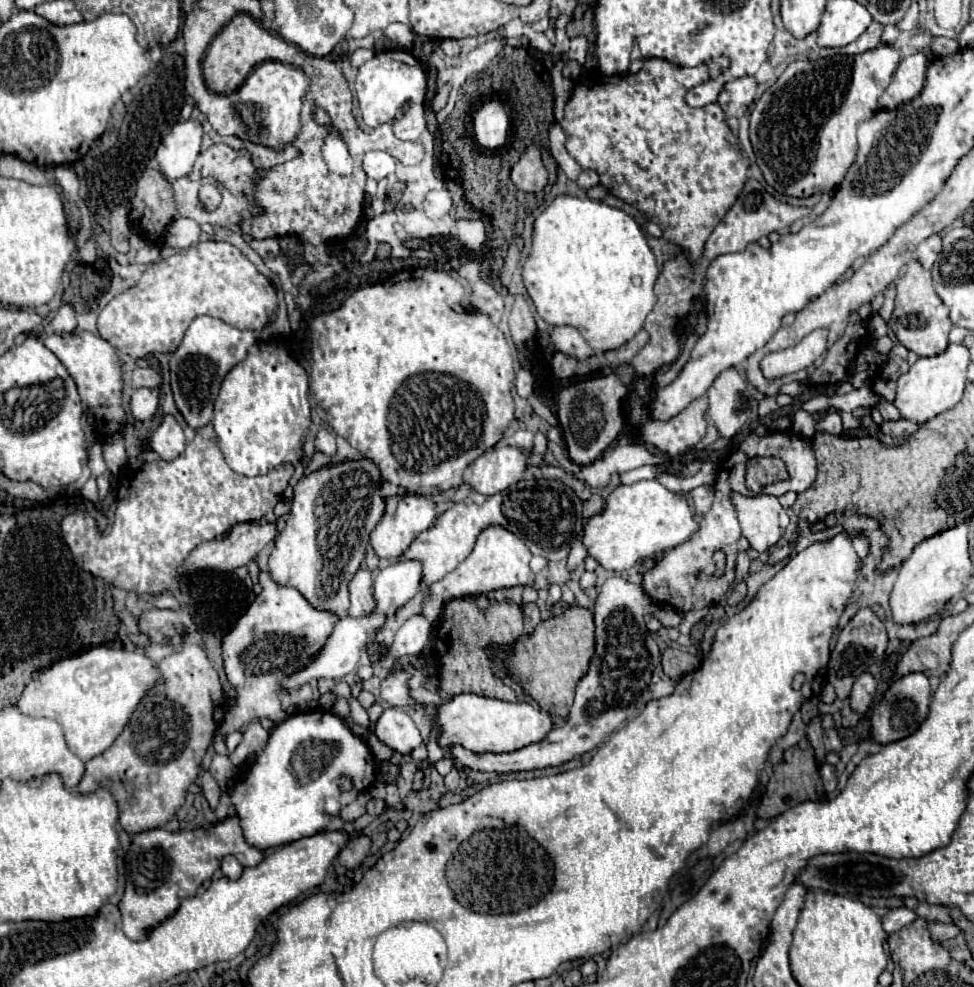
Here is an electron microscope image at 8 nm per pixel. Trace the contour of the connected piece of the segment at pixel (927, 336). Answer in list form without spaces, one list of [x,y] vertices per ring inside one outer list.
[[[918,261],[908,263],[906,273],[896,281],[896,309],[892,313],[890,327],[898,341],[920,357],[940,355],[948,347],[948,333],[952,329],[948,309],[932,287],[930,271],[926,271]]]

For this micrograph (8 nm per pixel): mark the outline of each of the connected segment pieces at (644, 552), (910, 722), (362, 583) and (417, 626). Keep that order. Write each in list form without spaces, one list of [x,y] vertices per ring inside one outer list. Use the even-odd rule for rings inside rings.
[[[658,479],[620,485],[606,497],[606,511],[588,519],[584,527],[584,545],[608,571],[626,571],[636,561],[682,545],[696,533],[698,523],[682,493],[668,491]]]
[[[908,673],[898,681],[894,681],[886,691],[884,699],[878,701],[878,705],[874,705],[872,709],[872,717],[870,717],[872,741],[886,745],[912,735],[920,727],[920,723],[926,719],[928,703],[930,703],[930,683],[924,673]]]
[[[360,567],[352,581],[350,581],[350,617],[362,617],[372,611],[374,599],[372,599],[372,573],[366,567]]]
[[[414,615],[414,617],[410,617],[410,619],[400,627],[400,631],[396,633],[390,651],[392,651],[394,655],[398,655],[398,657],[420,655],[422,649],[428,645],[432,625],[434,625],[434,623],[430,623],[424,615]]]

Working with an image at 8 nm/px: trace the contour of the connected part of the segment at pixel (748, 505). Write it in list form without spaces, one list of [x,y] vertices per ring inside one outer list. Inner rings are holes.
[[[732,493],[730,501],[738,513],[742,535],[750,541],[752,549],[764,553],[782,539],[790,519],[776,497],[746,497],[740,493]]]

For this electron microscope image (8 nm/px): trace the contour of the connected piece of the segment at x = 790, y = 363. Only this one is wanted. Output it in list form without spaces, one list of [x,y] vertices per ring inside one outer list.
[[[816,329],[794,347],[788,347],[788,349],[776,351],[776,353],[768,353],[760,363],[764,377],[776,379],[776,377],[798,373],[798,371],[810,367],[824,353],[826,337],[828,337],[828,329]]]

